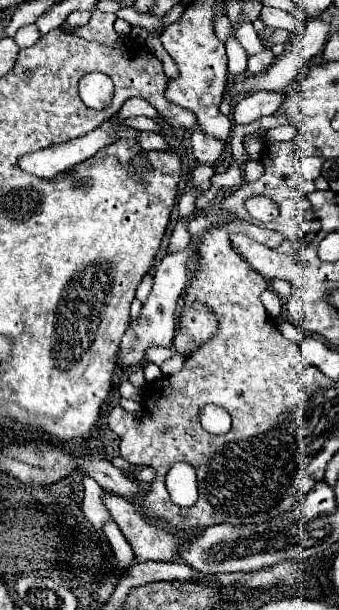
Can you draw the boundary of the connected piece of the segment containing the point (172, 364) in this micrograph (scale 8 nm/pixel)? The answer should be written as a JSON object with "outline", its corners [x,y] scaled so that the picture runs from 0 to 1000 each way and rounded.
{"outline":[[[504,569],[504,575],[510,575],[510,585],[499,585],[499,589],[475,598],[481,615],[504,615],[504,611],[516,611],[516,608],[528,608],[528,605],[540,602],[546,585],[534,585],[534,579],[522,579],[522,575],[516,575],[516,569]]]}

